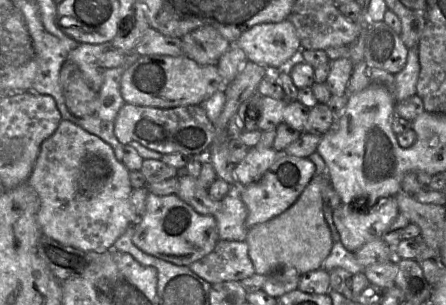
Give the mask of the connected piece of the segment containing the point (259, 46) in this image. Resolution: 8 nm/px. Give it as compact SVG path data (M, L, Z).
M289 19L257 24L244 31L236 43L248 61L271 71L285 70L302 50L297 31Z

